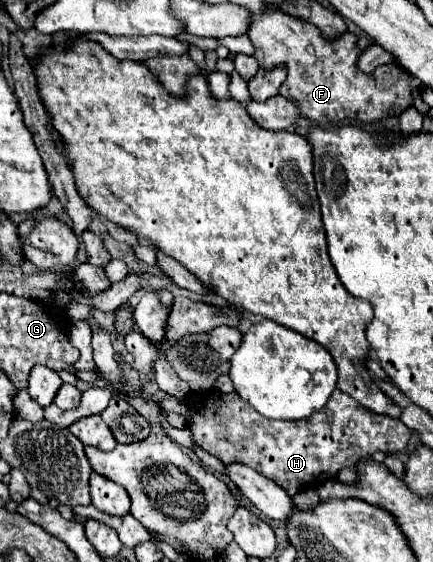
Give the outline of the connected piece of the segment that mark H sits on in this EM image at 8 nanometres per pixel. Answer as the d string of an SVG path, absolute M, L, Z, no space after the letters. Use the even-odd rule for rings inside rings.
M209 389L193 393L187 401L191 411L187 427L199 447L221 461L239 461L249 465L283 487L290 496L335 477L343 467L355 467L361 459L369 459L375 451L403 451L411 437L411 429L407 429L399 419L375 415L339 389L335 389L325 407L313 413L307 421L267 419L235 391L225 395L217 389Z

